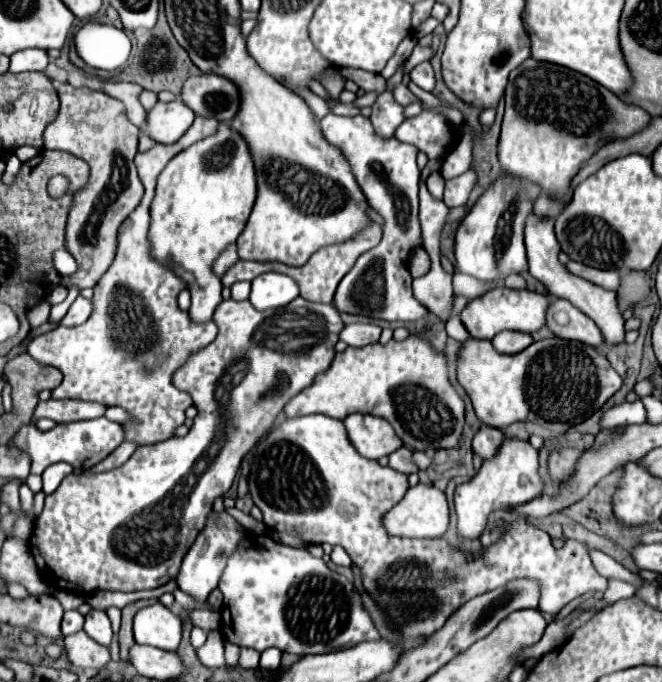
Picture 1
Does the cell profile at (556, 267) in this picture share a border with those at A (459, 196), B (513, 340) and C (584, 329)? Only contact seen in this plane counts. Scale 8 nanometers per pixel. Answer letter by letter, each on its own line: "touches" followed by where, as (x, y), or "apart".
A: apart
B: apart
C: touches (584, 313)

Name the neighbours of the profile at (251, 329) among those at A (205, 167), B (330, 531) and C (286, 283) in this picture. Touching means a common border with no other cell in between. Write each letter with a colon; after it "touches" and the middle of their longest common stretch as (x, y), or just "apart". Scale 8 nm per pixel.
A: touches (215, 309)
B: touches (263, 435)
C: touches (271, 308)

